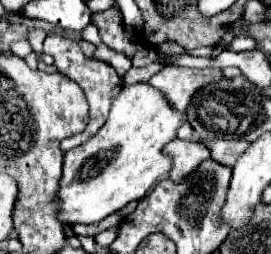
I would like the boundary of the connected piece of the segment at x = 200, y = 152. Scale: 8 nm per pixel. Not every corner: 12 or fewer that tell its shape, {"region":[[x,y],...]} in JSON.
{"region":[[174,138],[166,146],[170,180],[180,182],[210,152],[202,144]]}

